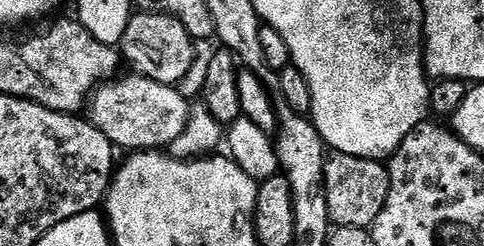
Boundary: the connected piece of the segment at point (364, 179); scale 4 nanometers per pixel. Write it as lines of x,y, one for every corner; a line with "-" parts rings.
331,152
326,157
324,191
328,203
328,215
335,226
369,230
376,223
380,211
384,211
389,190
390,171
383,162
336,152

